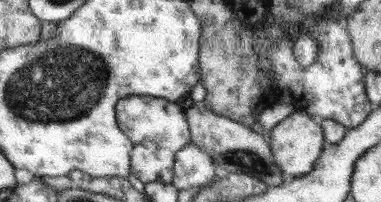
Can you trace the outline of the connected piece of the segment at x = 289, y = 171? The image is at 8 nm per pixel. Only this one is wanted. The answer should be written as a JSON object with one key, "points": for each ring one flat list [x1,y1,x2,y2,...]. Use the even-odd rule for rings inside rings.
{"points":[[300,108,268,132,274,162,277,162,286,179,302,177,313,170,315,160,321,156,321,150,324,149,323,135,325,134,323,134,322,125,318,118]]}

